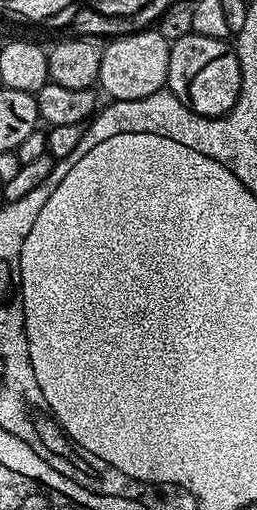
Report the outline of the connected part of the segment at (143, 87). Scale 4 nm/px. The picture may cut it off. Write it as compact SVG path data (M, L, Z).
M147 28L139 30L136 34L124 34L114 36L104 45L104 56L100 60L100 72L97 85L107 94L107 99L115 102L127 102L128 100L140 100L156 93L166 86L168 76L168 60L170 59L170 43L164 36L158 34L157 29Z

